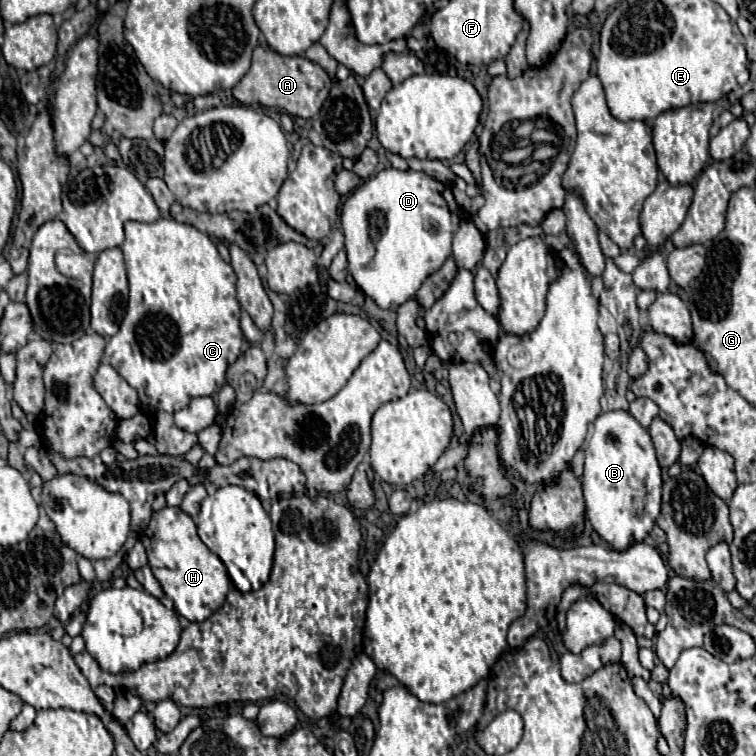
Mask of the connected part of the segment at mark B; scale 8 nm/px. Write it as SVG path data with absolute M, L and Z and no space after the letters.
M624 410L604 412L594 422L594 432L584 444L584 502L592 528L614 550L644 542L656 526L662 504L662 474L648 430Z

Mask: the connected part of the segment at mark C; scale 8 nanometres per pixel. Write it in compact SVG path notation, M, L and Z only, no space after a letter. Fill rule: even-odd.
M160 218L152 224L144 224L144 222L126 222L124 224L126 230L126 240L122 244L122 252L124 252L124 260L128 264L126 272L128 272L128 282L130 282L130 298L128 298L128 310L126 316L120 324L120 330L108 340L106 350L104 350L104 362L114 366L114 370L138 392L140 404L152 410L164 410L168 414L186 408L188 402L192 398L200 398L200 396L212 396L214 392L218 392L224 386L224 376L226 376L226 368L240 356L240 348L242 348L242 340L244 334L240 330L240 304L236 300L236 274L232 270L232 266L228 262L224 262L214 246L214 242L208 238L208 234L196 230L190 224L180 224L172 218Z

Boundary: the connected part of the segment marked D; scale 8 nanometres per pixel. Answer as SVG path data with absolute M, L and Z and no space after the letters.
M388 168L388 170L382 170L378 172L374 178L370 178L368 182L364 182L358 190L354 190L344 206L342 206L342 230L344 230L344 236L346 236L346 254L348 254L348 272L352 274L352 278L356 280L356 284L360 286L360 290L372 298L380 308L384 310L398 310L400 304L404 304L406 300L410 300L412 296L416 296L420 284L432 274L438 270L438 266L442 266L442 262L452 254L452 236L460 224L460 212L454 208L458 206L454 196L452 196L452 190L450 186L434 180L432 176L424 174L424 172L414 172L414 170L408 170L408 172L400 172L400 170L394 170L394 168Z

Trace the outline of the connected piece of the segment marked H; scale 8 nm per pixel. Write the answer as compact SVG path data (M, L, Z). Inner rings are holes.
M166 506L152 514L148 528L142 532L142 544L148 552L150 568L164 594L174 602L174 610L190 622L204 622L226 600L230 578L222 560L212 554L196 534L194 520L180 506Z

